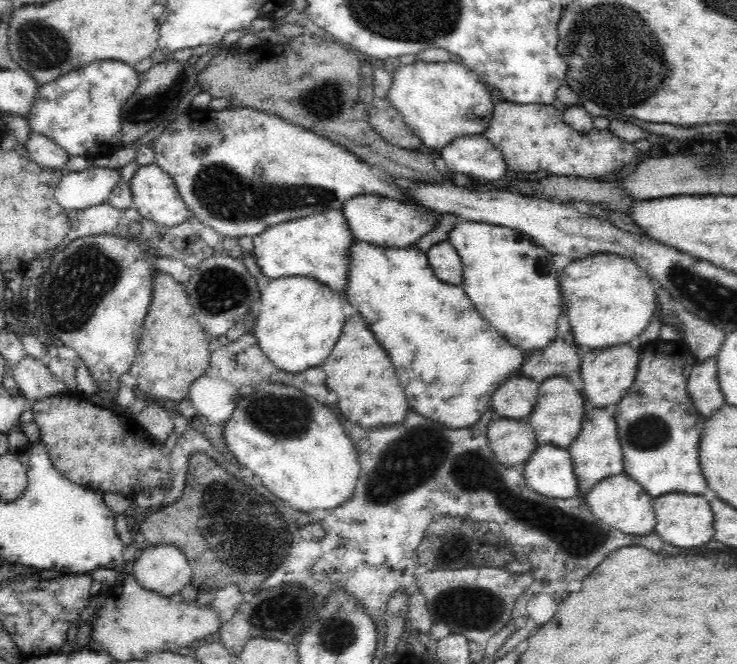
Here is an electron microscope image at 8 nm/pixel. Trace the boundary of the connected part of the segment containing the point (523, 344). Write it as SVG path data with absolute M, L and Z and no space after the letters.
M460 219L447 233L447 241L457 250L463 266L464 287L482 318L498 330L510 344L524 350L525 354L544 352L557 337L556 320L562 314L562 298L559 290L559 272L552 261L553 254L519 230L504 226Z

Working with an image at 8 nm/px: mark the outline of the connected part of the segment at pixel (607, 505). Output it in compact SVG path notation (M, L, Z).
M617 474L602 479L585 496L590 512L603 523L620 530L624 534L638 534L648 536L654 532L656 524L653 502L655 498L646 494L646 491L626 474Z

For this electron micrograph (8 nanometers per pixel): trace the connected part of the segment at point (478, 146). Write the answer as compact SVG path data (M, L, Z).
M464 136L440 150L449 171L462 172L476 180L502 180L508 171L505 158L488 139Z

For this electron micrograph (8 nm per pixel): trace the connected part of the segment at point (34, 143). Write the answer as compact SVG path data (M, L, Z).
M32 131L30 140L25 144L25 147L32 160L41 167L60 169L66 172L70 155L52 139Z

